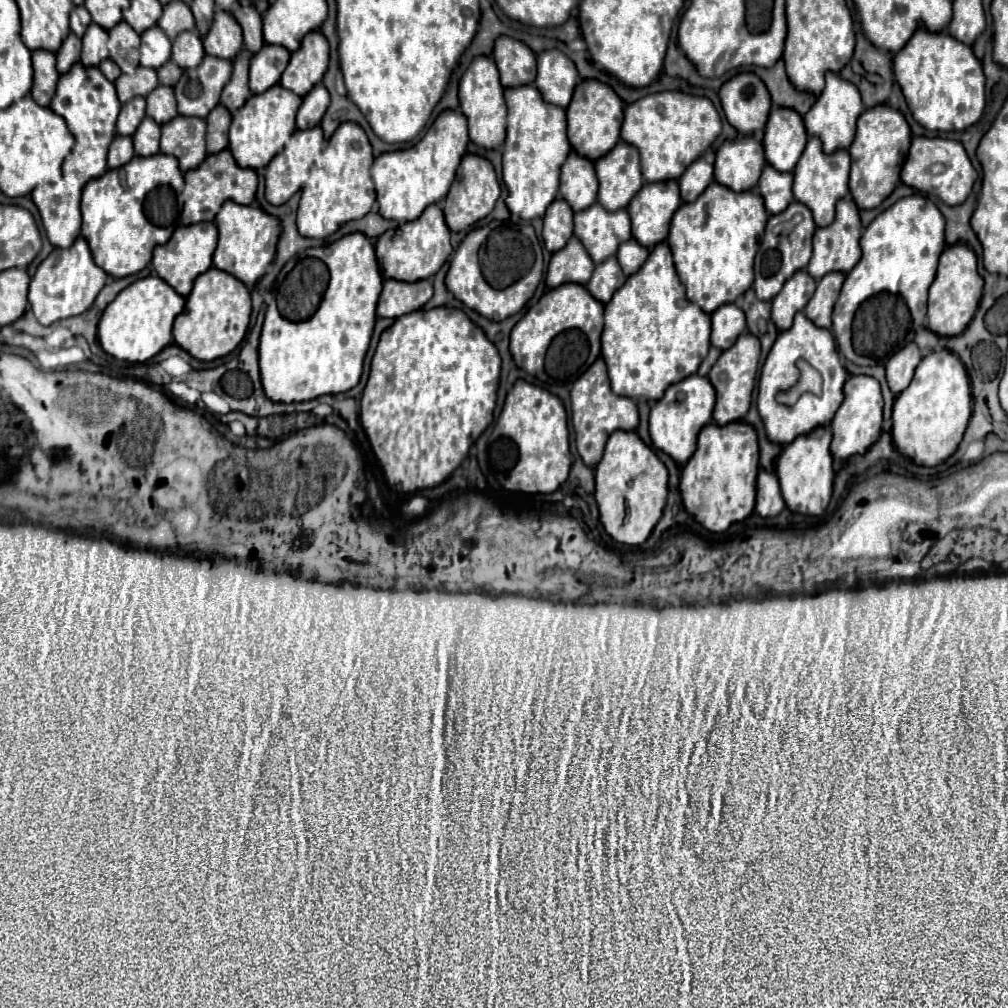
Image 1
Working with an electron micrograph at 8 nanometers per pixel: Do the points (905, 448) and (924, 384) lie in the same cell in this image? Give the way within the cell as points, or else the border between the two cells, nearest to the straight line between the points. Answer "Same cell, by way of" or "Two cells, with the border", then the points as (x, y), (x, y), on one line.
Same cell, by way of (901, 414)

